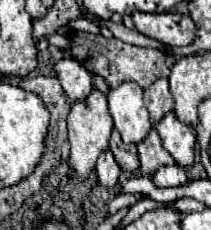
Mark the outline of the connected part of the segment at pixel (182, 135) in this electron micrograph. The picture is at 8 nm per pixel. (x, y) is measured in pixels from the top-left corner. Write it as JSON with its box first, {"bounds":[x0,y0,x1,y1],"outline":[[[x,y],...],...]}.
{"bounds":[153,113,195,169],"outline":[[[167,113],[159,123],[153,125],[161,137],[163,149],[175,159],[183,169],[189,169],[195,161],[195,133],[191,127],[183,125],[175,113]]]}

